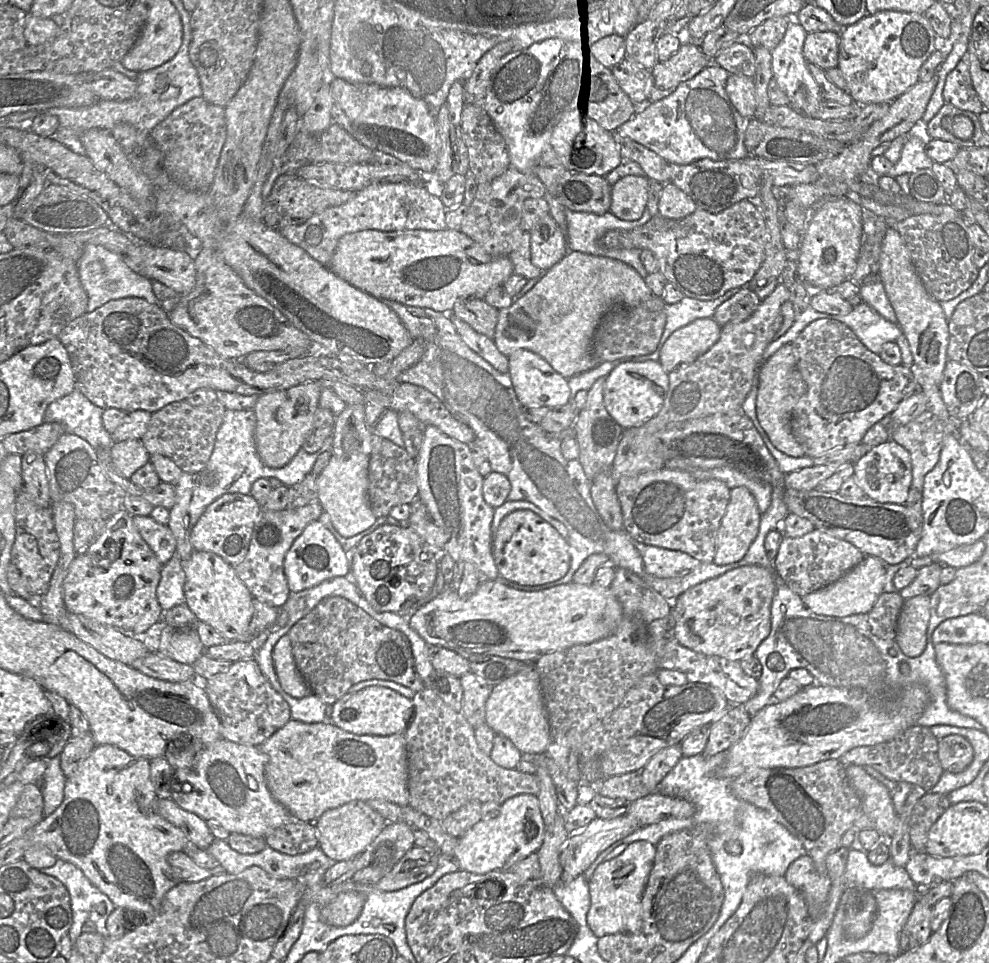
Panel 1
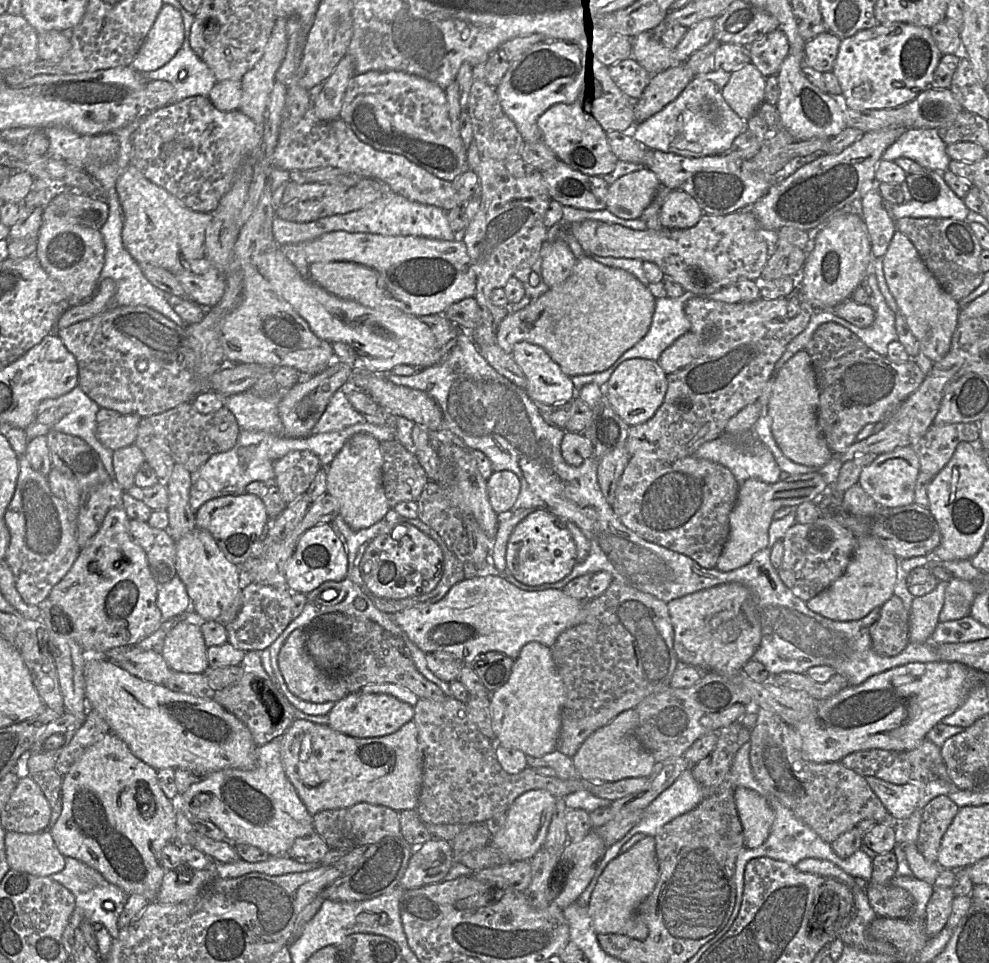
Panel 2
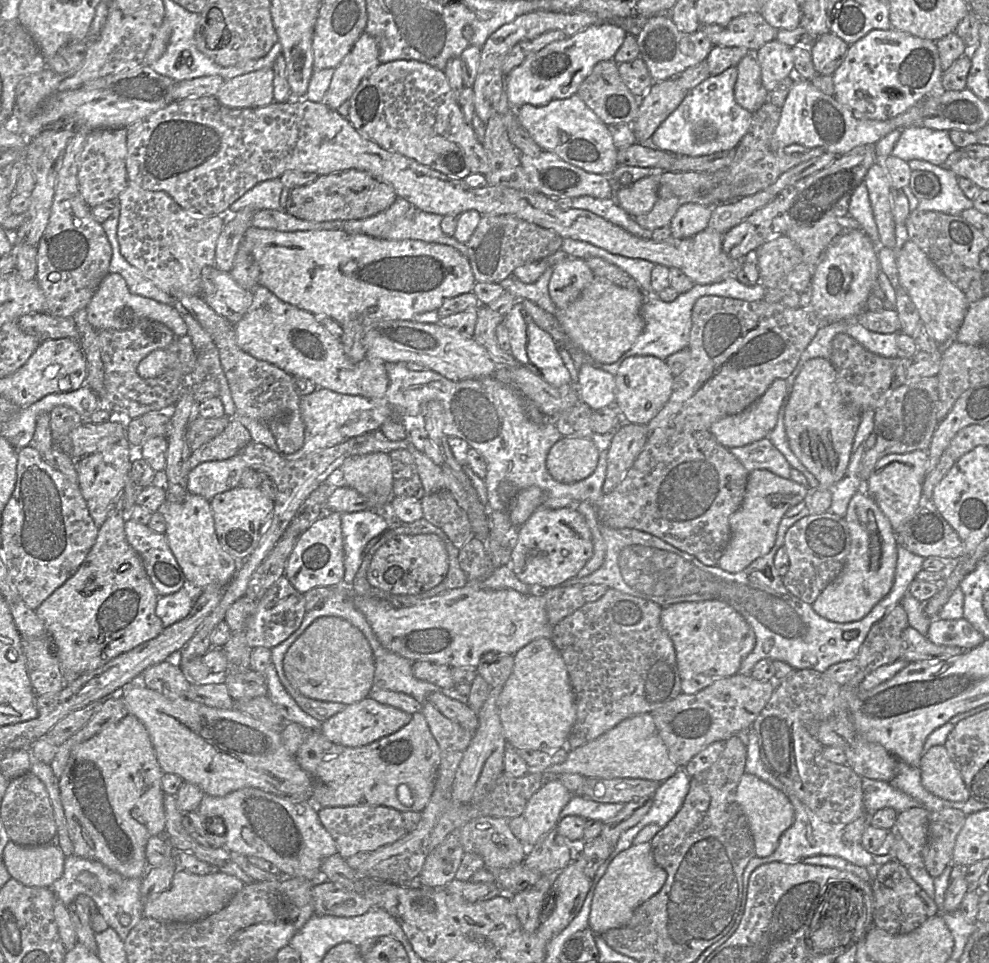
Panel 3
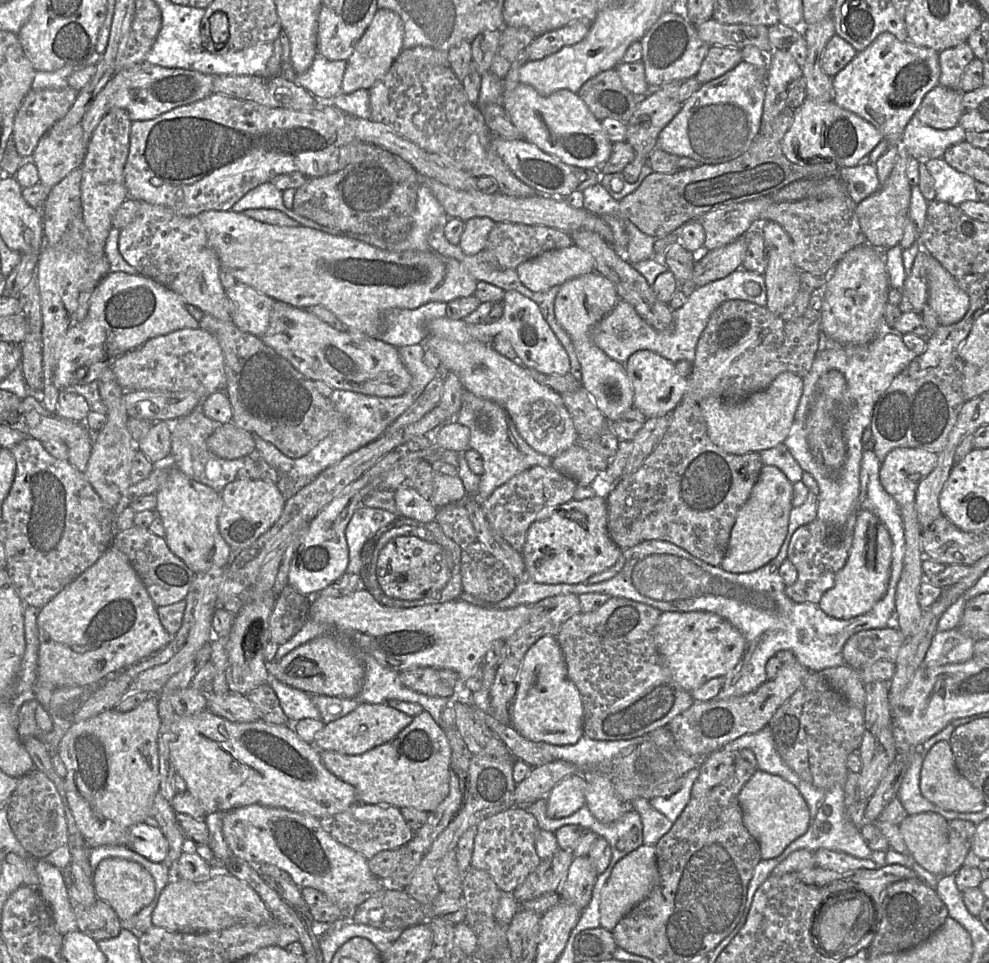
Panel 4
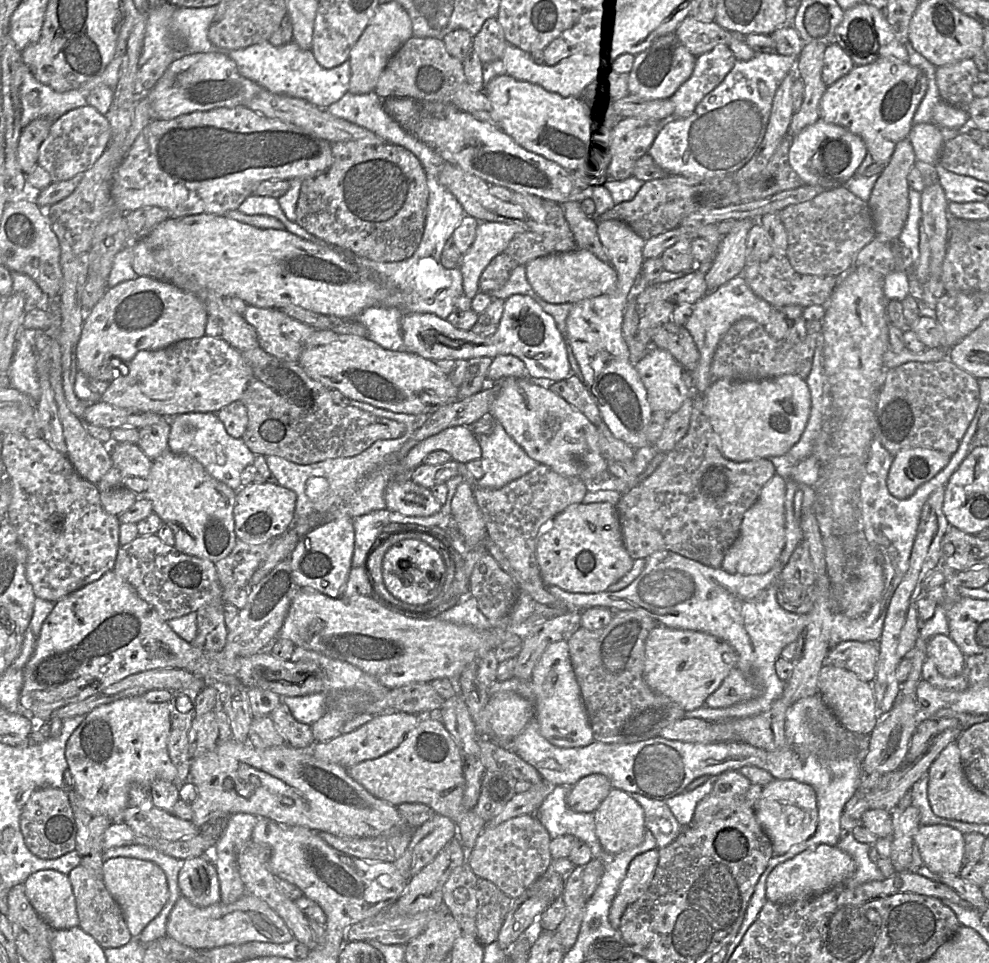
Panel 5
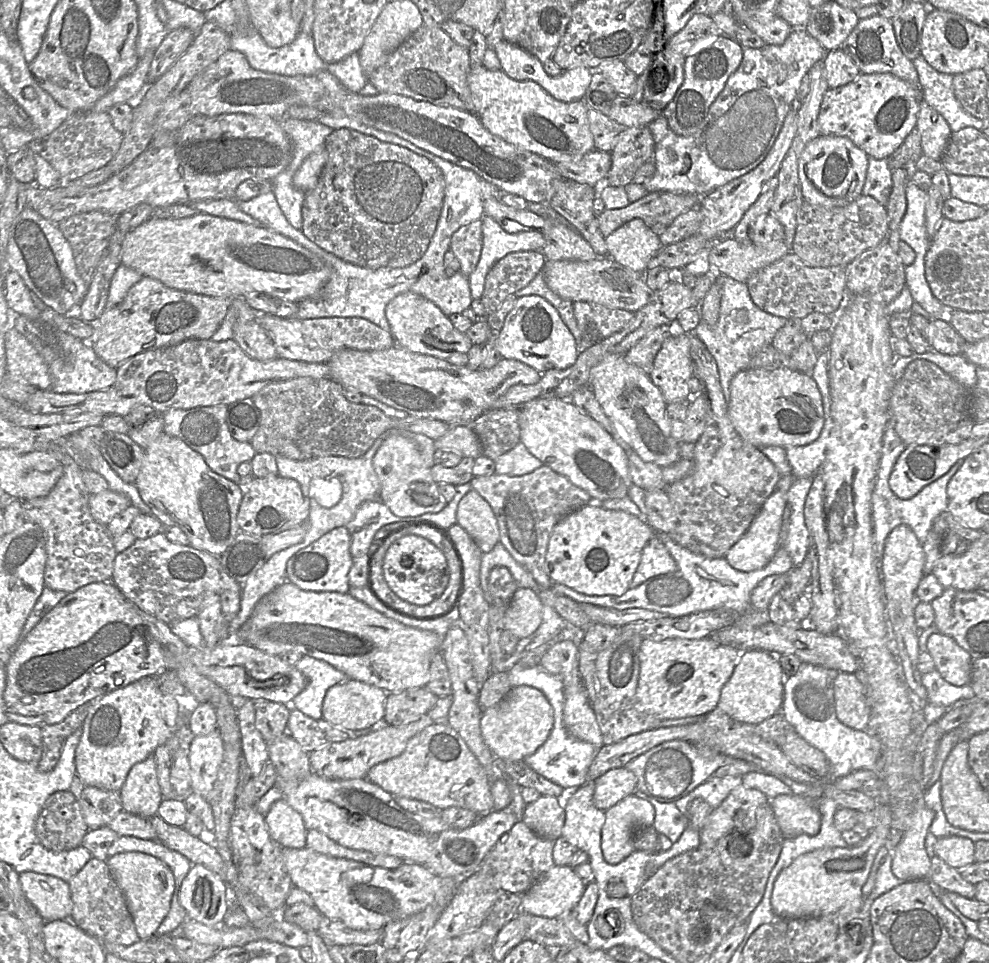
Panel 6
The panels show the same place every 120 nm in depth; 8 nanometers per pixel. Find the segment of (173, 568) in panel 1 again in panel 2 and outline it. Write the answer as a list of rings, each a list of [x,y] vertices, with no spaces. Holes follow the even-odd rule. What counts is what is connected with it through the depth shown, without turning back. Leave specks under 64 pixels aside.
[[[178,575],[169,582],[159,585],[156,604],[163,621],[181,618],[190,611],[191,600]]]

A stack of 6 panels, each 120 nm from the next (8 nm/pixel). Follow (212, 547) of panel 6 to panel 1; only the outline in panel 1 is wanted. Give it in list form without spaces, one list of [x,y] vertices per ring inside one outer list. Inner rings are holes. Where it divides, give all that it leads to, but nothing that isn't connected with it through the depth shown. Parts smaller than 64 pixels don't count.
[[[193,551],[188,560],[181,561],[181,565],[185,573],[185,603],[194,613],[198,622],[208,624],[227,641],[251,641],[249,623],[253,614],[253,596],[237,576],[235,568],[215,553],[205,551]]]

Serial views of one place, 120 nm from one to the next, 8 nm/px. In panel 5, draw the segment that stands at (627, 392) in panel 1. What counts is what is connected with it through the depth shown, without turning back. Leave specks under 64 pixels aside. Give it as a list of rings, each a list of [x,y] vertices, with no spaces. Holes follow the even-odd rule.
[[[651,347],[648,353],[634,367],[647,391],[647,398],[653,413],[665,411],[673,413],[677,411],[687,400],[693,400],[692,393],[682,380],[684,368],[666,350]]]

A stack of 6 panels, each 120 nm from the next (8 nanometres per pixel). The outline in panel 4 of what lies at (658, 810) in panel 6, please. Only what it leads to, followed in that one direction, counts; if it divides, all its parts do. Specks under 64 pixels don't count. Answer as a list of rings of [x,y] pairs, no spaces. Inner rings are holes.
[[[636,798],[630,802],[629,807],[640,815],[643,825],[643,845],[656,846],[673,826],[664,814],[651,806],[648,799]]]

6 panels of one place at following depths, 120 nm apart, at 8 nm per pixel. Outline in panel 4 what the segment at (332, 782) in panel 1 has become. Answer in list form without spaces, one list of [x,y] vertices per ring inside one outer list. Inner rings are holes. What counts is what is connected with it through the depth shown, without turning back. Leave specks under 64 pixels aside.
[[[424,710],[394,739],[363,754],[320,751],[320,756],[329,772],[356,790],[359,804],[406,807],[431,813],[449,794],[452,749],[444,730]]]

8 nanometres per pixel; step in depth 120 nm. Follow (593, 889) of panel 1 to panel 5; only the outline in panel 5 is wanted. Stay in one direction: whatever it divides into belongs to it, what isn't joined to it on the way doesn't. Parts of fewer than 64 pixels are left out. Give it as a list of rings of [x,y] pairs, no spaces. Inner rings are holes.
[[[658,849],[646,851],[631,861],[609,910],[608,920],[613,928],[619,929],[621,918],[627,907],[646,892],[658,861]]]

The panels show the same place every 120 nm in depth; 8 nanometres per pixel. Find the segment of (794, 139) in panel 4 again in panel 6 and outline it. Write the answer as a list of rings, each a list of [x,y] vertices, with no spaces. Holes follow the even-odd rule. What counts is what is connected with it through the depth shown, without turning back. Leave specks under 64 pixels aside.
[[[820,134],[803,150],[798,174],[804,202],[826,208],[841,207],[862,195],[868,169],[868,155],[849,138]]]

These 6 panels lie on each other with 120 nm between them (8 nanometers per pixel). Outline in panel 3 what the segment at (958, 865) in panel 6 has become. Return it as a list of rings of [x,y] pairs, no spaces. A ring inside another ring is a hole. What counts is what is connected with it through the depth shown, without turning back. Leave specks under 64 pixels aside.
[[[910,808],[898,814],[894,831],[917,853],[921,854],[927,842],[930,810]]]

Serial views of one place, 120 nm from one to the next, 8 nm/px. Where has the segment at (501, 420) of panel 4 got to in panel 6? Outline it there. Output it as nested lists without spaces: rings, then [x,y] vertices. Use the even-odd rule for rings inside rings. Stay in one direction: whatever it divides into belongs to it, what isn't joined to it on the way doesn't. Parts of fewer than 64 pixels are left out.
[[[520,442],[495,461],[495,474],[523,476],[543,466]]]

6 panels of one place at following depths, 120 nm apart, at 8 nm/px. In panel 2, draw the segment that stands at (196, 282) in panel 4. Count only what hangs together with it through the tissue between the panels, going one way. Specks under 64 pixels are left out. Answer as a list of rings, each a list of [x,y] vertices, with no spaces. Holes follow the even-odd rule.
[[[132,166],[119,175],[116,193],[122,212],[122,244],[138,264],[151,264],[176,274],[187,263],[204,258],[205,232],[211,213],[189,210]]]

